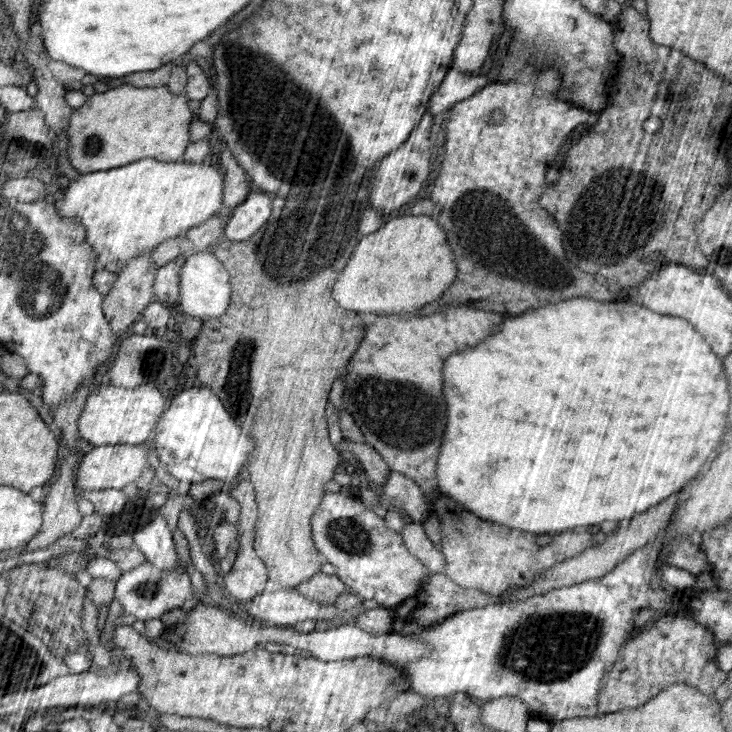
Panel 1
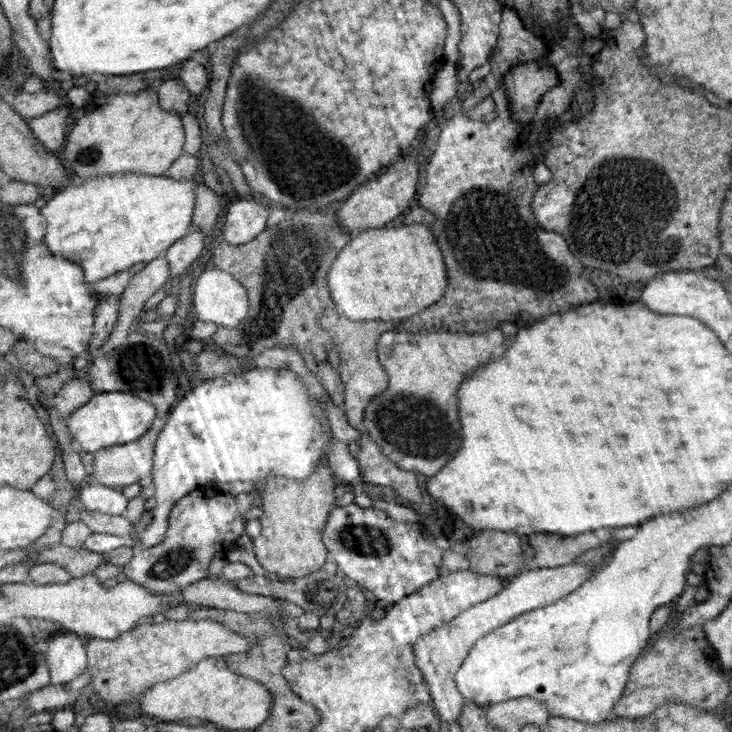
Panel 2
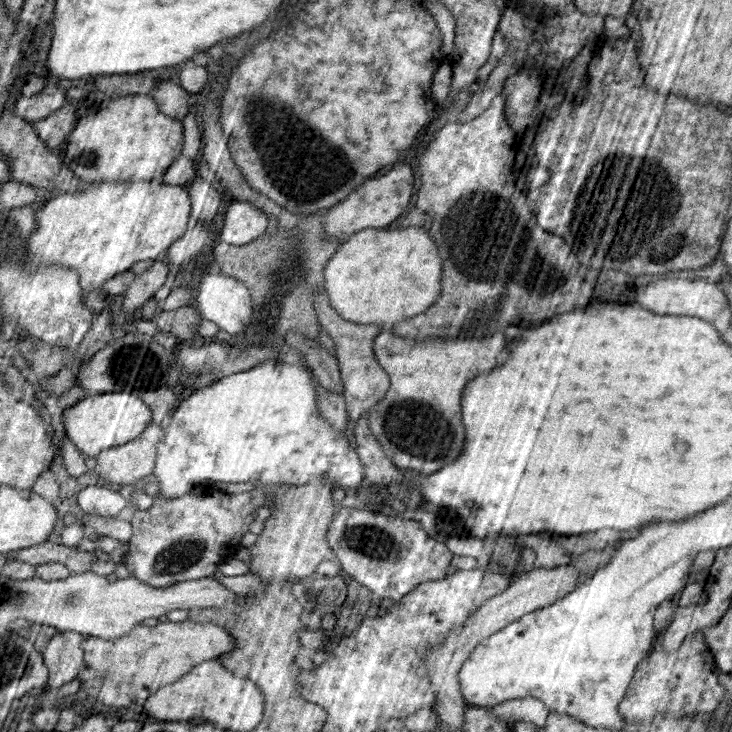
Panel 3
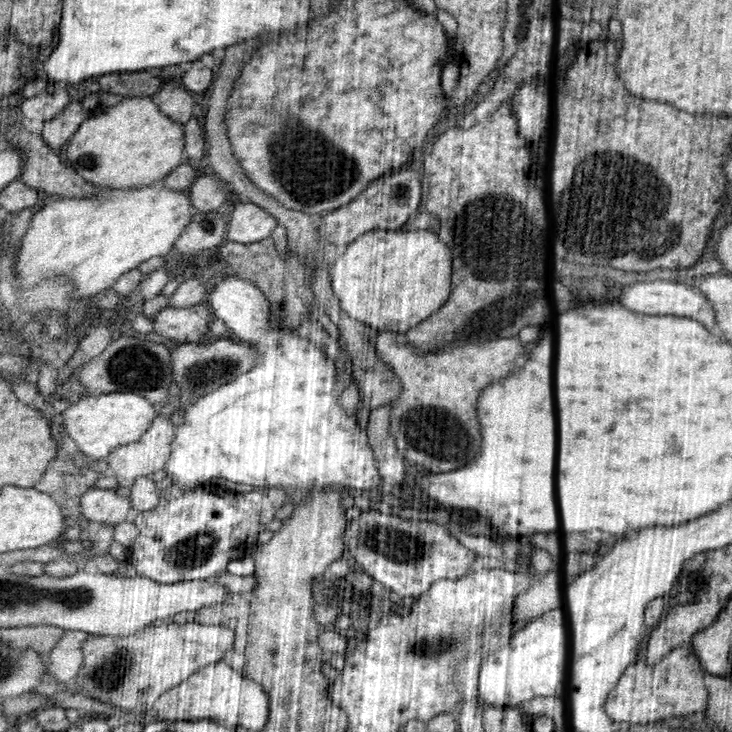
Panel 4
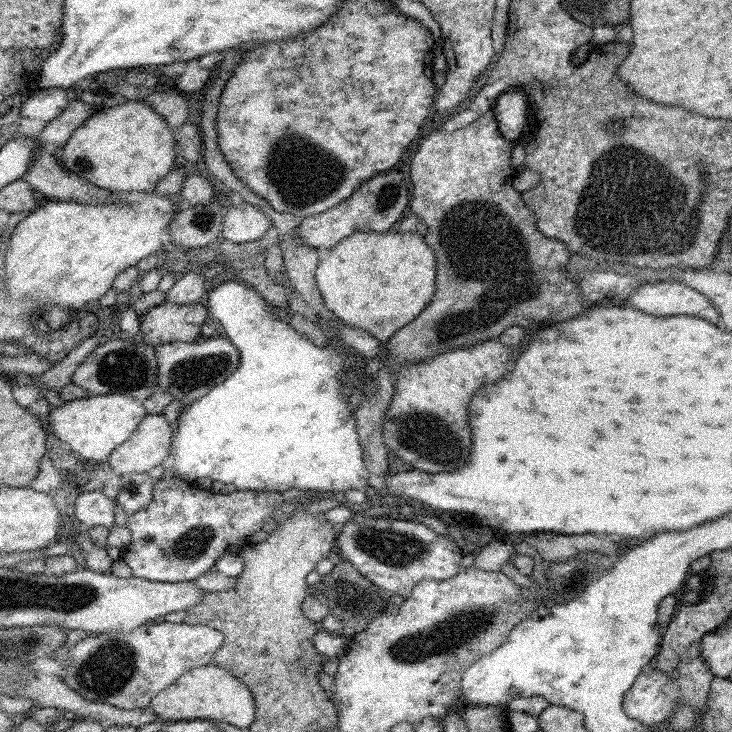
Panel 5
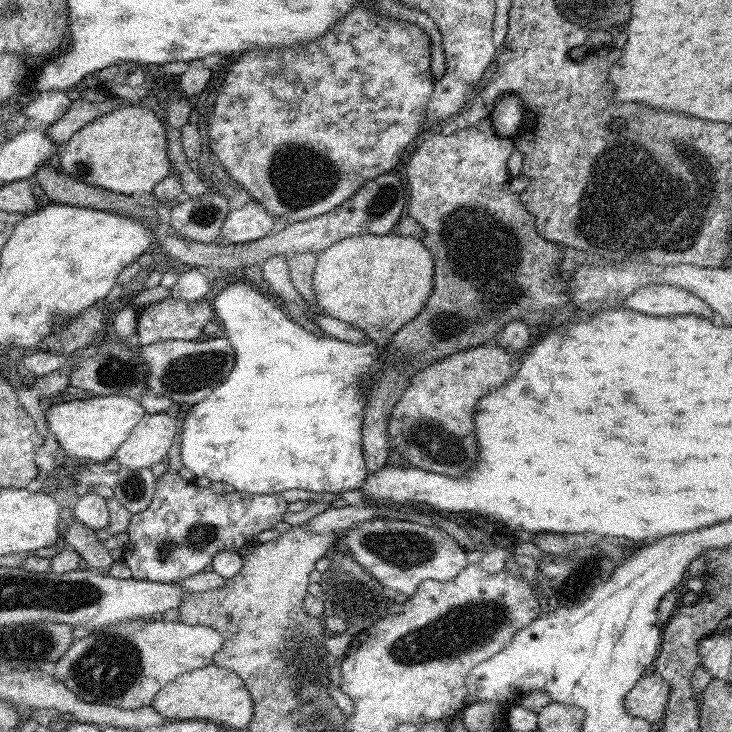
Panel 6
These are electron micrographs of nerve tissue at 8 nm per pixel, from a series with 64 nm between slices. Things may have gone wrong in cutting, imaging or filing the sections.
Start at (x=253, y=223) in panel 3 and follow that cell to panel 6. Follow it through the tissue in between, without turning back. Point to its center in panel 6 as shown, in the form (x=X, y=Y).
(x=246, y=225)

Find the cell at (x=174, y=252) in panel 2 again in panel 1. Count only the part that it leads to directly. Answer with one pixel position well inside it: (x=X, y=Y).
(x=166, y=286)

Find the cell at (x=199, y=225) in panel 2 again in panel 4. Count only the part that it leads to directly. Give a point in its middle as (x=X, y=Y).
(x=207, y=196)

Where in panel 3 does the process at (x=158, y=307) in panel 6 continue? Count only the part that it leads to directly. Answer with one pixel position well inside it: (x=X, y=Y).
(x=182, y=323)

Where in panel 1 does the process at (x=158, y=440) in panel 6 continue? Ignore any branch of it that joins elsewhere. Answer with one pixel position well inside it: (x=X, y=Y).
(x=110, y=468)

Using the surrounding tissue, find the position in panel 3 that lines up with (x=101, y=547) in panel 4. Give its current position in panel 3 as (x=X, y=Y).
(x=96, y=547)

